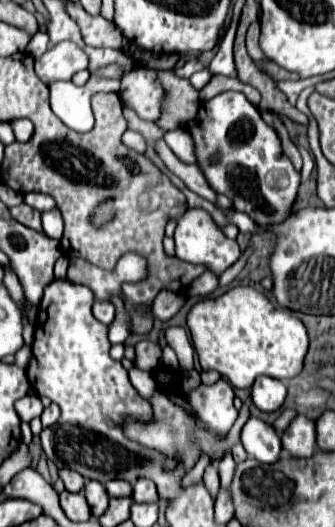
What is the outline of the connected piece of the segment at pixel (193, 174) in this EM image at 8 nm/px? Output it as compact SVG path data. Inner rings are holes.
M157 141L157 153L159 153L159 157L165 161L167 169L173 171L179 179L183 179L183 183L185 183L191 191L195 191L197 195L201 195L203 199L207 199L207 201L211 201L215 207L219 207L219 203L217 203L217 193L211 189L211 185L209 185L209 181L205 179L205 175L203 175L203 171L201 171L199 165L187 165L187 163L183 163L183 161L179 161L179 159L173 155L173 151L171 151L163 141Z

